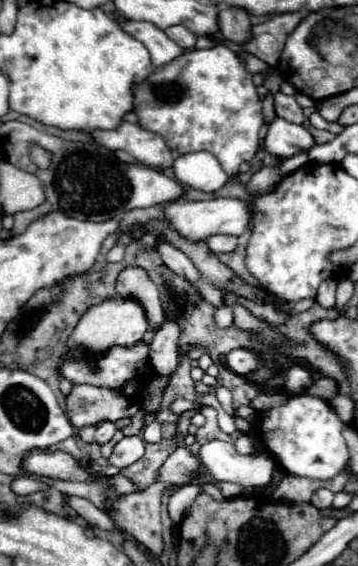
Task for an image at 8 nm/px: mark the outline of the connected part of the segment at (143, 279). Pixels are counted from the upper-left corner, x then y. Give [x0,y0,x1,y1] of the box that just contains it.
[116,268,164,330]

